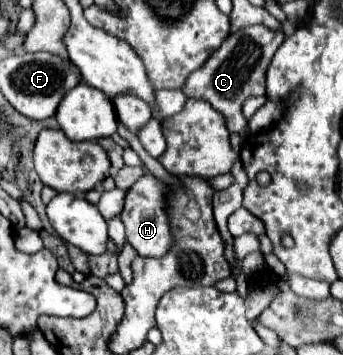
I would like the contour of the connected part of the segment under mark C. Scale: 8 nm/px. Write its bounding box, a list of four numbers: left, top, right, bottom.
[184,24,284,133]

